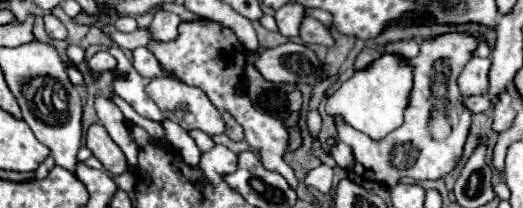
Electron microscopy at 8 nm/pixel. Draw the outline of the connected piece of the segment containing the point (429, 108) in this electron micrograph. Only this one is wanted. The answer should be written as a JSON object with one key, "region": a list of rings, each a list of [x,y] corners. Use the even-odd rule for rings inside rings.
{"region":[[[448,33],[448,35],[440,35],[432,41],[424,41],[420,45],[420,55],[414,59],[400,59],[400,65],[408,65],[412,67],[414,73],[414,87],[410,91],[410,99],[408,105],[404,109],[404,125],[400,125],[398,129],[394,129],[392,133],[388,133],[384,139],[380,141],[372,141],[368,135],[352,129],[340,115],[334,117],[334,125],[338,131],[338,137],[352,147],[354,151],[354,173],[360,175],[366,181],[374,181],[374,183],[384,183],[388,187],[394,187],[402,177],[410,177],[414,181],[424,181],[424,179],[440,179],[444,175],[448,175],[456,163],[460,161],[462,153],[464,153],[464,143],[472,125],[470,119],[470,111],[464,107],[462,103],[462,95],[458,93],[458,85],[456,79],[462,73],[464,65],[472,59],[472,53],[476,49],[478,41],[468,35],[468,33]]]}

